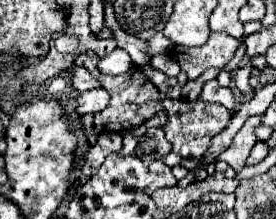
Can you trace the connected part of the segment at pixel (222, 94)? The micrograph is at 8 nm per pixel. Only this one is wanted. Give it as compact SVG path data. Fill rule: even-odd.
M217 79L205 82L205 86L203 86L199 98L201 98L203 102L217 102L217 104L223 104L223 106L229 108L229 110L235 108L235 98L233 98L231 90L229 90L229 88L223 88Z

